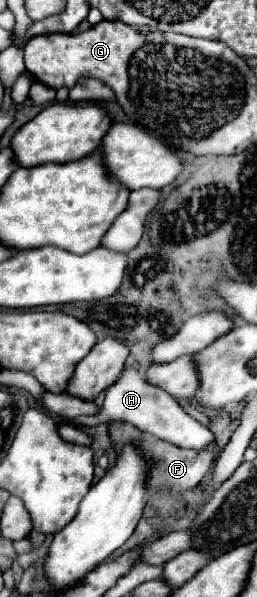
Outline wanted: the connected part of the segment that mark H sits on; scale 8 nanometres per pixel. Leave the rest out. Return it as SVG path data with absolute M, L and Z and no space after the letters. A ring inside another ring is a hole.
M125 369L117 383L113 383L105 391L105 401L103 401L103 411L99 415L103 423L107 421L127 421L135 427L139 427L145 433L151 433L163 441L175 443L177 447L183 449L195 449L195 451L205 451L213 441L215 435L203 427L199 421L195 421L179 403L173 399L169 393L161 391L159 387L153 387L145 383L145 379L135 371L135 369Z

